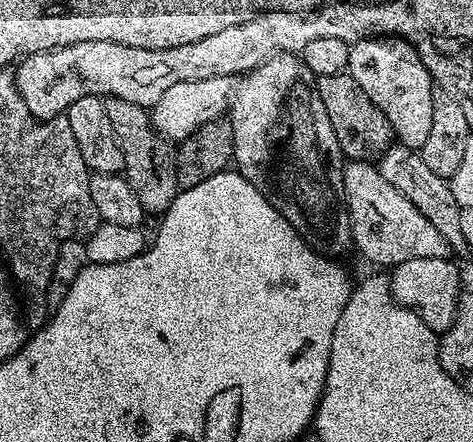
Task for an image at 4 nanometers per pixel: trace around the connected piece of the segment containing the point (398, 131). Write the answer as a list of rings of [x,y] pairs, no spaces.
[[[374,36],[351,45],[347,72],[369,94],[369,102],[389,118],[398,143],[421,150],[433,130],[433,94],[437,91],[417,50],[399,36]]]

